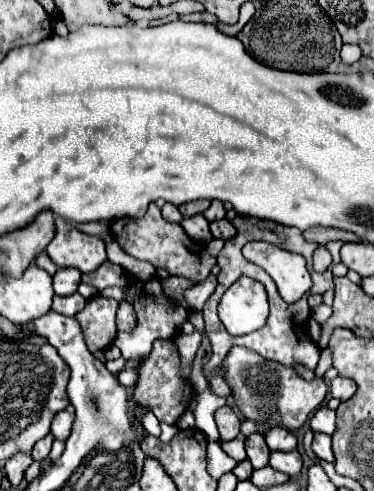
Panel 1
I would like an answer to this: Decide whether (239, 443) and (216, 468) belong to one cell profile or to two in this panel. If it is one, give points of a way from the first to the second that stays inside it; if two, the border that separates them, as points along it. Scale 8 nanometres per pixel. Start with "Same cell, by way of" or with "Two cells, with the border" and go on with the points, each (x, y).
Two cells, with the border (221, 442), (223, 451), (238, 462)

